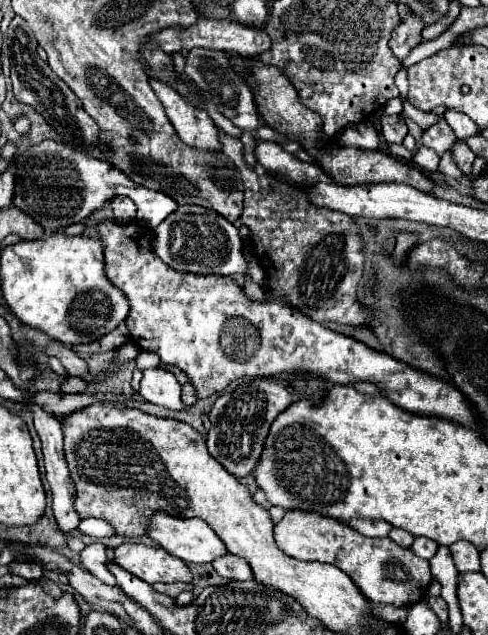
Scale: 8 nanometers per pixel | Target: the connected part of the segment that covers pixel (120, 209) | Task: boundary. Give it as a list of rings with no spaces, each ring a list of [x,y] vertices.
[[[116,197],[112,201],[112,207],[114,207],[114,219],[122,223],[130,223],[137,213],[136,205],[128,197]]]

